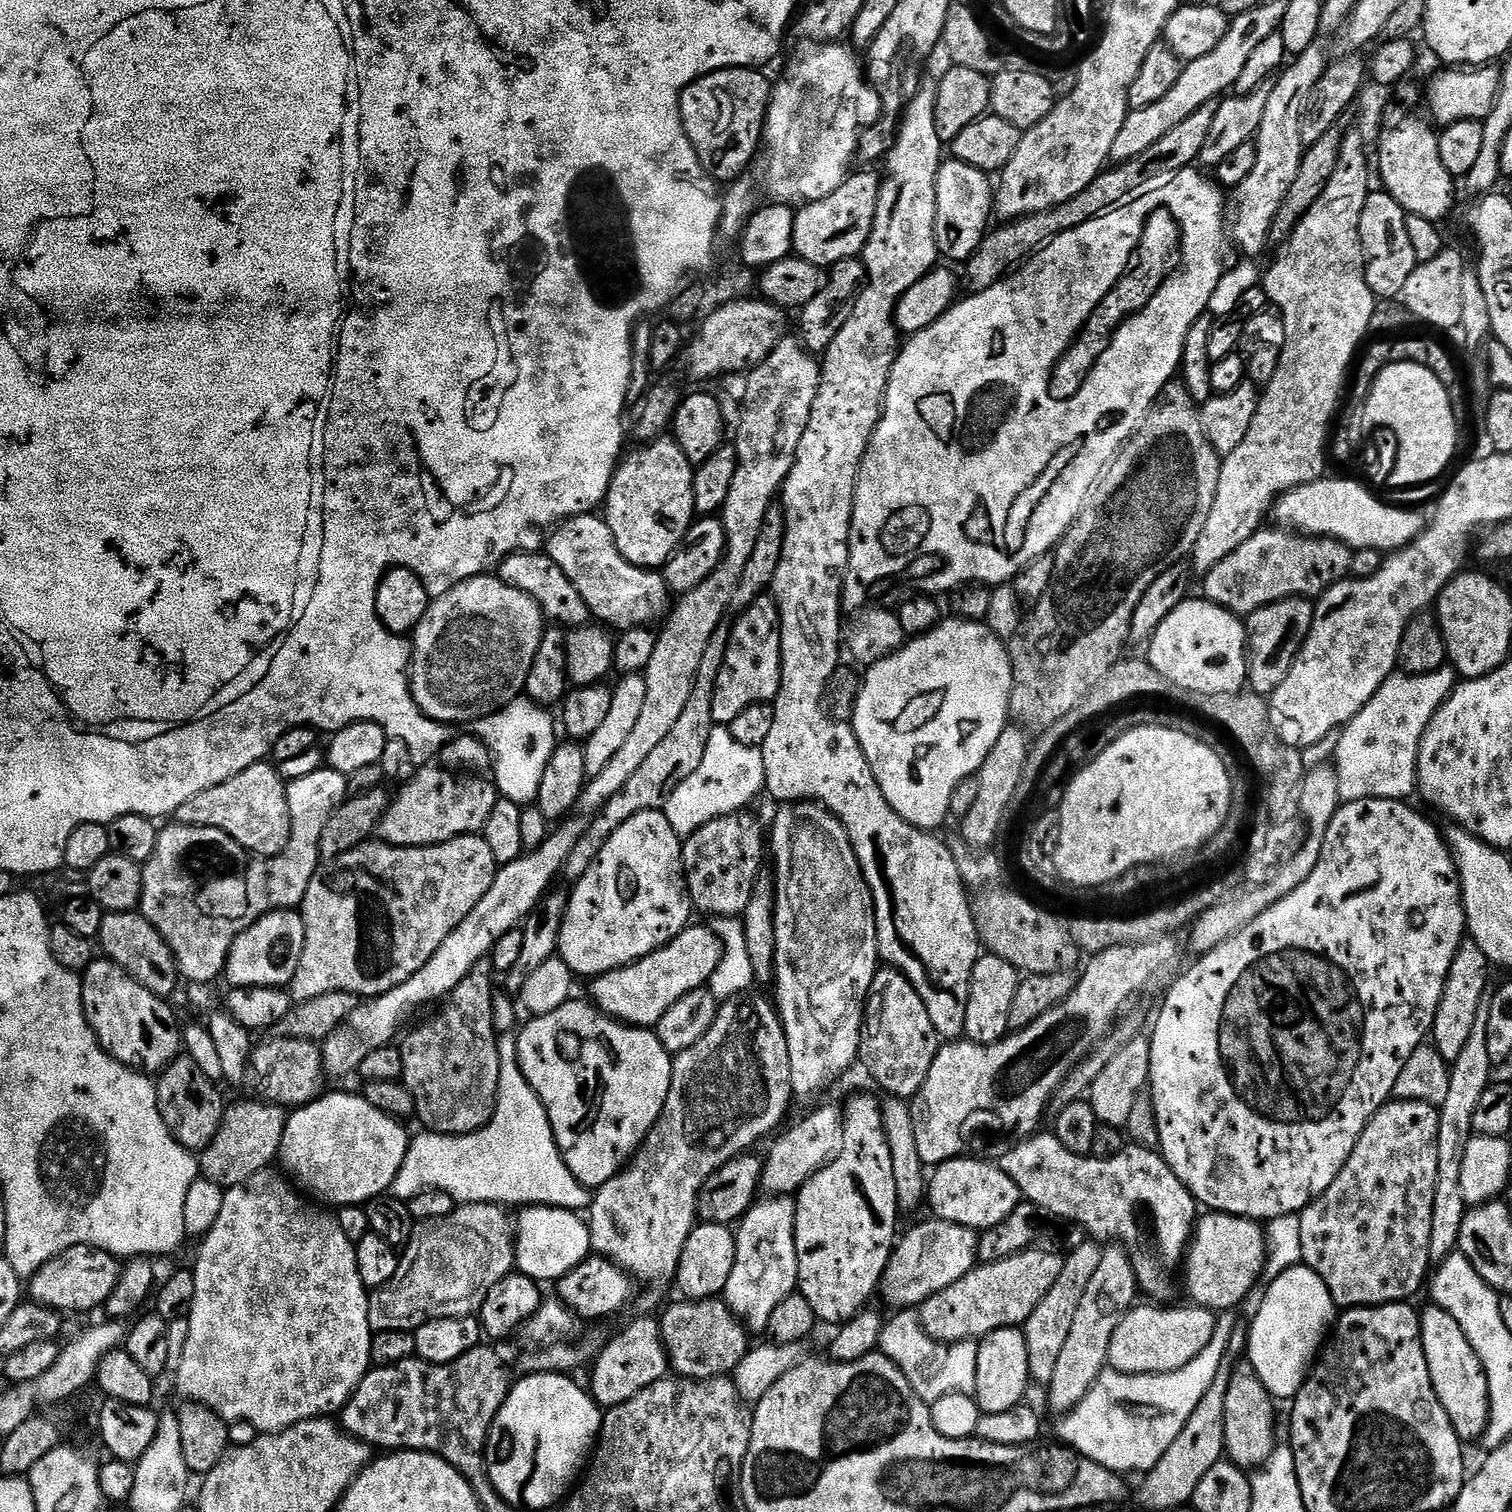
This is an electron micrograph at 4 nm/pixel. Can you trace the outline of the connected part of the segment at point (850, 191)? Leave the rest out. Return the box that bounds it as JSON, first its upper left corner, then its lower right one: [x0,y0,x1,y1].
[792,171,881,270]

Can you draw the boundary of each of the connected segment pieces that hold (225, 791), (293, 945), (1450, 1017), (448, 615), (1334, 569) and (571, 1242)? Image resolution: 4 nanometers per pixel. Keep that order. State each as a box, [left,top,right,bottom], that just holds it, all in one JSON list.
[[174,763,292,858],[226,910,304,988],[1430,939,1490,1061],[410,575,545,726],[1203,526,1353,618],[514,1206,592,1282]]

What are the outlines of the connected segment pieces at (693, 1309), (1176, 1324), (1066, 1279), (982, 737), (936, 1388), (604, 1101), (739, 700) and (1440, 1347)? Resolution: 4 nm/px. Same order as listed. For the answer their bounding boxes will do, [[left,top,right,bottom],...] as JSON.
[[659,1298,750,1380],[1108,1306,1217,1376],[1023,1242,1102,1386],[851,618,1012,830],[879,1310,979,1405],[516,998,674,1190],[714,595,782,726],[1420,1306,1488,1442]]

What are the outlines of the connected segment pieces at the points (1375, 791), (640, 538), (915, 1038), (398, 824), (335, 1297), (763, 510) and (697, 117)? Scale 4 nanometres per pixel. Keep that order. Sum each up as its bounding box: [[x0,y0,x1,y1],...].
[[1334,666,1458,801],[602,439,696,570],[859,966,942,1098],[378,766,498,848],[176,1170,374,1434],[579,335,821,814],[680,68,772,182]]

